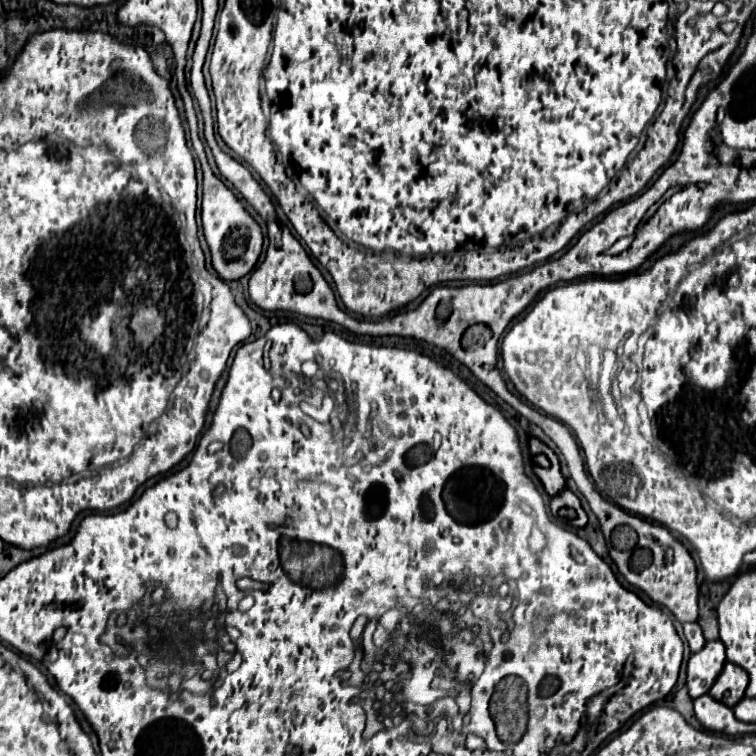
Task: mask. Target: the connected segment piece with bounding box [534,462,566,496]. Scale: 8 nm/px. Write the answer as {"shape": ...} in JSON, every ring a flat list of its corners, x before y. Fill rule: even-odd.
{"shape":[[554,462,550,468,540,468,540,466,536,466,534,472,536,472,536,476,542,480,542,484,544,484,544,488,546,488,546,492,548,492,550,496,556,496,556,494,560,494,560,492,566,488,566,480,564,480,564,476,562,476,562,472,560,472,558,462]]}

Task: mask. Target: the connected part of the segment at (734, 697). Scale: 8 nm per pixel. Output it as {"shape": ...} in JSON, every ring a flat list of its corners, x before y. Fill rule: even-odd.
{"shape":[[726,662,720,676,716,678,716,684,710,688,710,696,732,708,740,702,740,698,744,698,746,686,748,686,748,674,740,666]]}

